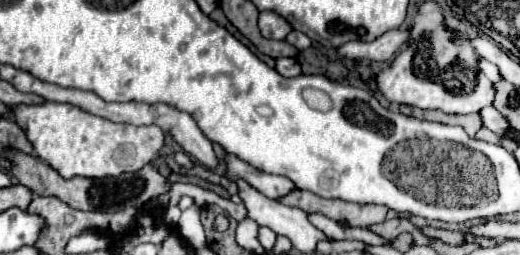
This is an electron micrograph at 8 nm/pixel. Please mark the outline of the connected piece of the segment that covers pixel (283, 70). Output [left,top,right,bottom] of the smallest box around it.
[275,58,301,78]

